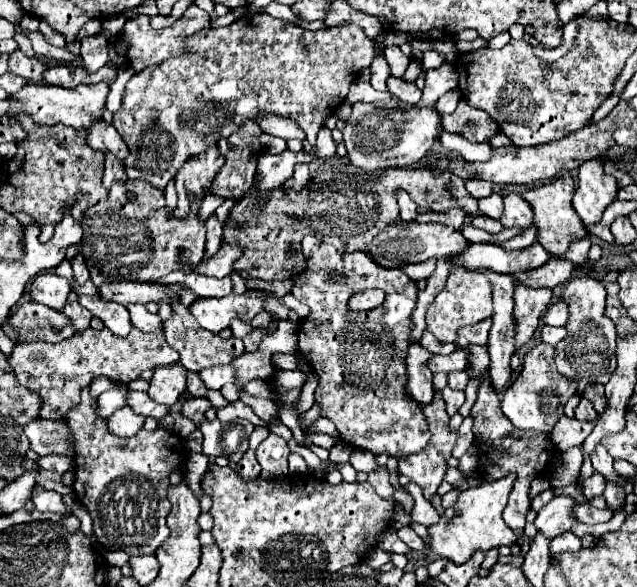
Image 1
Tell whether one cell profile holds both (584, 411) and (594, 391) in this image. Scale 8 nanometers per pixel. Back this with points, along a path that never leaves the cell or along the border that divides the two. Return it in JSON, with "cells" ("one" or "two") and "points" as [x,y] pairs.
{"cells":"two","points":[[582,398],[591,401],[591,403],[593,403],[594,405],[595,411],[598,414]]}

